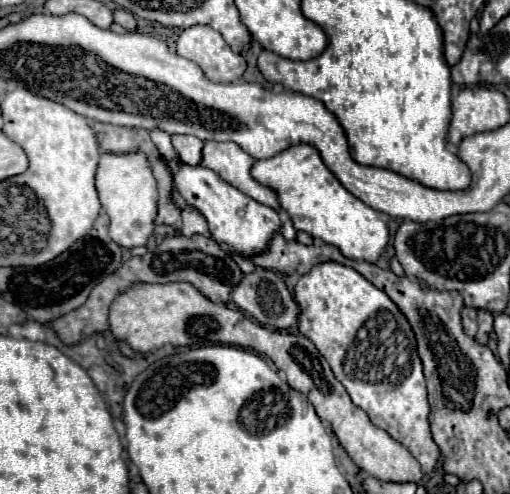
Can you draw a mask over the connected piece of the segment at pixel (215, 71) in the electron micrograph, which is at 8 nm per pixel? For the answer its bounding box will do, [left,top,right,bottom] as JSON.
[176,25,246,83]

